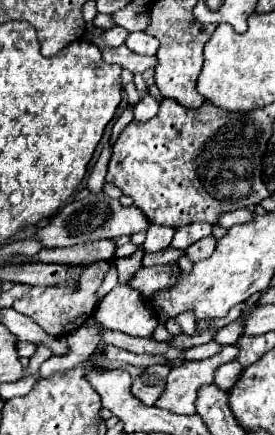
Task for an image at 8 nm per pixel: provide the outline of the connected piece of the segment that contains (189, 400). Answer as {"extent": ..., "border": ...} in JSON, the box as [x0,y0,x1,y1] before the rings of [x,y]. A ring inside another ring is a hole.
{"extent":[156,345,238,415],"border":[[[224,345],[222,351],[204,361],[184,361],[180,367],[174,367],[166,379],[166,389],[156,401],[156,407],[168,409],[176,415],[194,415],[196,393],[204,383],[214,381],[214,371],[228,361],[234,361],[238,347]]]}

